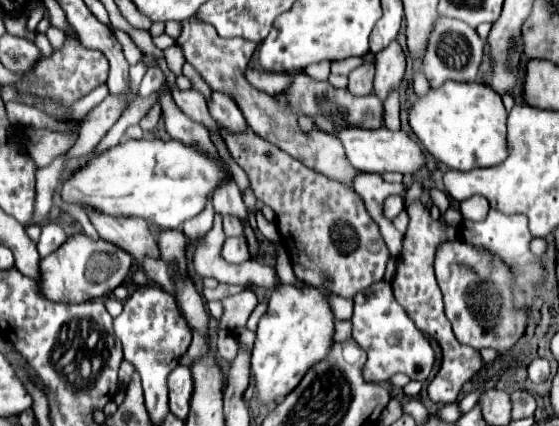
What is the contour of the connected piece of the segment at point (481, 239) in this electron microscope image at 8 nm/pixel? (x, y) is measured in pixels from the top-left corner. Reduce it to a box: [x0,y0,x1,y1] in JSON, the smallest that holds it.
[459,210,543,304]

